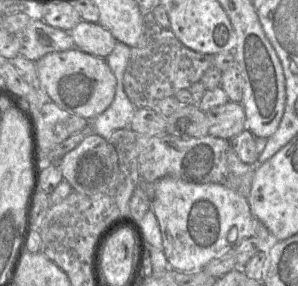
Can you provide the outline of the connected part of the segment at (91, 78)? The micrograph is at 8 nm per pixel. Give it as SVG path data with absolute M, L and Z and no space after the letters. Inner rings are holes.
M75 46L46 54L36 61L42 90L60 108L93 120L111 105L116 91L116 77L105 59L87 54Z

